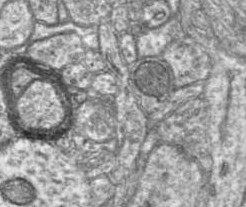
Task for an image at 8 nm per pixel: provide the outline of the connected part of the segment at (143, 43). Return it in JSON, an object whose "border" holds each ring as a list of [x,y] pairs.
{"border":[[[171,16],[157,28],[145,28],[136,37],[138,58],[161,56],[167,45],[174,40],[173,27],[177,21],[178,16]]]}

